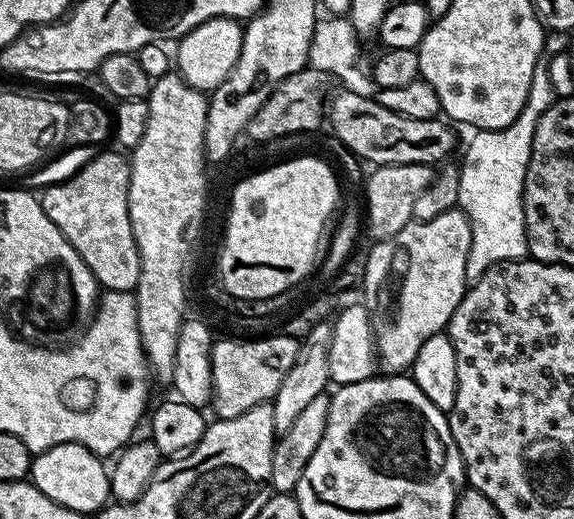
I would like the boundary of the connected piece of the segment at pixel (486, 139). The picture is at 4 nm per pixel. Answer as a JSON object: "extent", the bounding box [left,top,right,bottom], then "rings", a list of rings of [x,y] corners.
{"extent":[459,69,551,282],"rings":[[[536,69],[531,90],[521,115],[504,129],[480,129],[467,145],[459,165],[459,204],[471,224],[471,254],[467,260],[468,282],[502,261],[518,261],[528,256],[527,238],[520,235],[523,218],[523,184],[531,154],[535,128],[542,113],[551,106],[551,73]]]}

